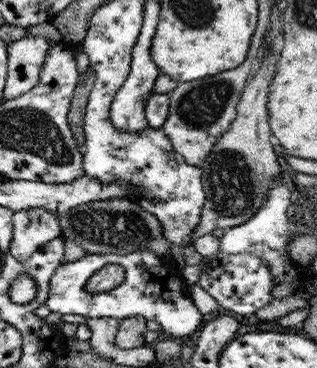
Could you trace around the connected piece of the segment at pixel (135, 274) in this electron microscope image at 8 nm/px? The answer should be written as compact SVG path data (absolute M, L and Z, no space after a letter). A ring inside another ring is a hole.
M140 250L140 253L127 256L87 255L78 261L63 263L56 268L50 279L50 297L46 298L45 306L52 313L61 313L62 316L113 317L120 320L140 315L147 320L157 321L161 325L159 333L168 333L170 338L181 340L191 336L204 319L204 314L189 297L182 271L163 257L154 254L152 250ZM109 264L122 265L126 273L124 283L107 293L86 292L88 279L102 269L102 266Z

